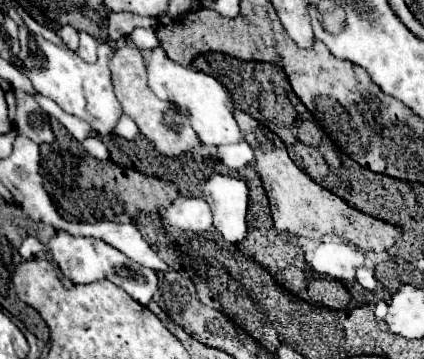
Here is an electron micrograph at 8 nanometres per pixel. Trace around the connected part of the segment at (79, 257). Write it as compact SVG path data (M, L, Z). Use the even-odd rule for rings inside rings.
M57 230L55 236L51 236L47 244L43 244L43 250L57 262L63 276L73 284L93 284L99 280L109 280L115 286L123 288L133 300L137 300L143 306L149 304L153 292L157 290L157 274L151 268L139 266L123 252L109 246L107 242L101 242L99 238L89 238L89 236L77 238L65 230Z

